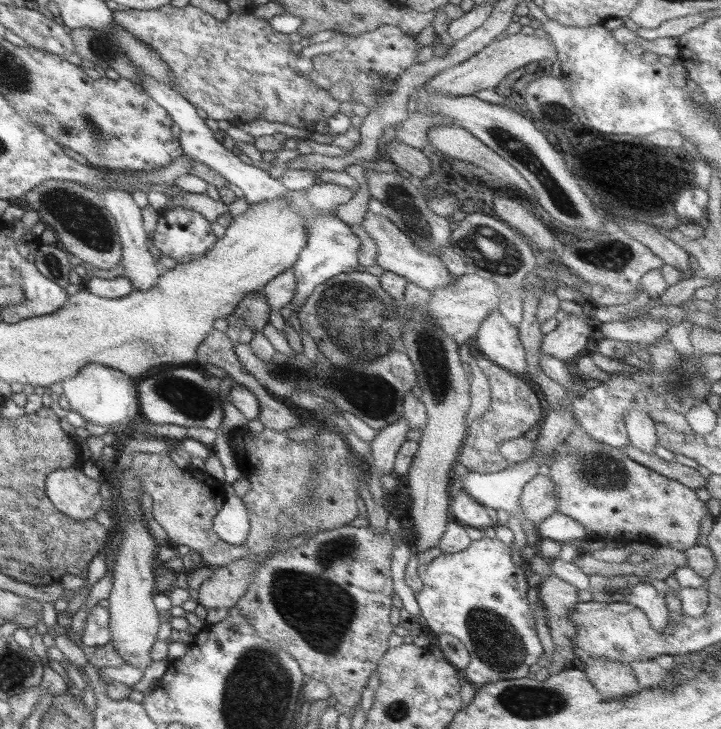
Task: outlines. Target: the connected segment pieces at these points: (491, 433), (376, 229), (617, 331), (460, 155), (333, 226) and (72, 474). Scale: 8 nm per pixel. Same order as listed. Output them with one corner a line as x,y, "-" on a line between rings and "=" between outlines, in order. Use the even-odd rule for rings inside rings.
475,356
473,362
487,380
491,402
489,402
489,408
481,414
481,418
475,418
467,426
467,432
463,436
463,446
461,446
461,452
457,458
459,458
459,464
463,464
471,472
495,474
499,470
509,468
505,458
499,454
499,446
503,442
523,438
525,432
529,428
533,428
543,416
541,416
541,408
539,408
539,398
535,398
535,394
529,390
531,386
527,386
525,380
505,372
503,368
495,366
493,362
489,362
483,356
=
367,210
359,228
375,242
375,250
377,250
375,262
385,272
393,272
393,274
405,278
409,284
415,284
427,292
433,292
435,288
447,286
449,282
453,282
453,276
445,270
445,264
439,258
421,252
421,248
415,248
415,244
409,240
409,236
405,236
405,232
401,232
391,220
387,220
385,214
375,214
375,212
=
635,318
635,320
623,320
623,322
605,322
605,324
599,324
597,330
601,332
603,340
649,346
655,340
659,340
669,328
663,322
=
435,124
427,132
427,142
445,156
483,168
487,174
495,176
503,184
517,188
519,194
529,194
529,196
535,194
531,184
519,174
519,170
515,170
507,160
503,160
499,154
495,154
491,148
473,138
467,130
457,128
455,124
453,126
=
303,214
303,226
305,226
305,236
307,236
307,246
299,252
295,264
291,266
293,274
295,274
295,294
293,294
293,306
297,312
299,306
307,300
307,296
325,280
337,276
337,274
345,274
345,270
351,268
359,268
357,264
357,248
359,248
359,240
349,232
349,226
343,224
337,216
327,216
327,214
=
75,468
53,470
45,478
45,494
53,508
73,520
95,518
101,510
99,480
89,480

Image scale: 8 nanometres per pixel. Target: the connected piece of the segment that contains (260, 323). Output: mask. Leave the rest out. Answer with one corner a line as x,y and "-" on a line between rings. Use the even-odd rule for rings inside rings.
259,288
255,292
249,292
239,302
237,310
229,314
229,318
225,318
225,336
229,338
231,344
249,344
251,334
261,332
263,326
269,322
269,312
271,308
263,298
263,290

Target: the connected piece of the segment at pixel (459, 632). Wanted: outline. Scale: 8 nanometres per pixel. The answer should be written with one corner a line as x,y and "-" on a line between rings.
493,538
473,540
465,550
455,554
439,554
431,562
417,568
421,578
421,592
415,594
419,616
423,624
433,630
433,634
451,634
455,636
469,652
471,660
467,668
461,670
461,678
469,682
473,688
483,688
487,684
499,680
519,680
529,674
529,666
537,662
543,654
541,644
535,636
533,624
535,618
529,614
527,606
527,590
533,584
529,576
523,574
519,566
515,566
509,558
509,546

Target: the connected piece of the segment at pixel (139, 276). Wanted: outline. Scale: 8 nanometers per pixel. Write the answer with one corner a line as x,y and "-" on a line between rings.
111,190
111,192
103,192
101,194
103,198
103,206
107,210
107,214
115,220
115,226
117,226
117,236
119,236
119,242
121,242
121,270
123,270
123,276
127,276
133,284
135,290
149,290
151,286
155,286
157,282
157,260
151,258
151,254
147,252
149,250
149,242
147,242
147,232
141,228
141,214
133,200
131,200
131,194
129,192
119,192
119,190

